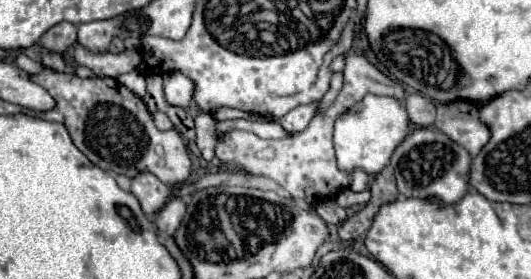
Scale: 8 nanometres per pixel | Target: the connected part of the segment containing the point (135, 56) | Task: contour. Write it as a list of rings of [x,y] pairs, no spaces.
[[[75,45],[75,63],[89,67],[97,77],[117,77],[121,73],[135,71],[141,63],[139,51],[125,51],[119,55],[91,55],[85,47]]]

